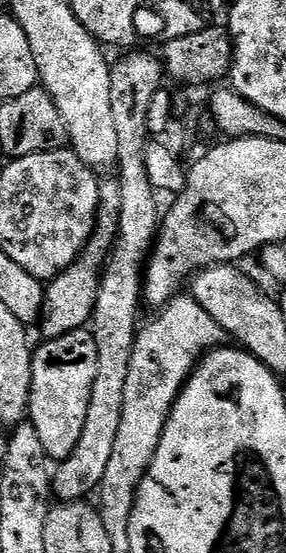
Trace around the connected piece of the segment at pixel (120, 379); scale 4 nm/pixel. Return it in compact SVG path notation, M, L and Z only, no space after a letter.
M128 54L125 58L120 58L117 62L111 63L112 68L112 79L110 80L110 112L114 119L114 132L118 139L118 160L116 161L115 169L118 172L118 179L121 184L122 192L122 210L121 219L118 222L118 232L115 246L112 249L112 253L107 258L107 265L104 266L100 275L100 287L98 288L97 298L93 304L93 314L90 321L90 329L94 336L94 344L98 344L98 372L94 372L94 388L90 388L90 404L86 408L86 425L82 427L82 440L78 440L78 444L74 448L74 452L70 452L70 456L63 459L55 467L54 470L54 494L60 502L78 502L87 499L88 493L99 491L100 481L102 476L106 476L106 464L110 462L110 455L114 452L114 440L118 440L118 427L122 425L122 408L124 407L124 393L126 392L126 376L130 376L130 356L134 352L134 344L136 343L136 336L138 333L138 321L136 322L136 313L139 312L140 306L142 307L142 275L146 269L146 263L150 257L150 251L156 241L156 235L158 233L158 227L162 221L162 206L156 203L158 199L158 192L150 184L150 176L146 176L146 148L150 141L150 135L148 132L148 113L150 112L150 104L154 100L154 96L162 88L160 81L165 81L166 72L162 67L162 62L159 57L156 58L152 54Z

